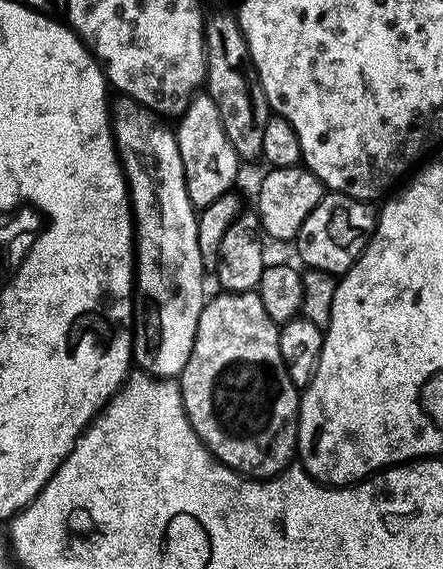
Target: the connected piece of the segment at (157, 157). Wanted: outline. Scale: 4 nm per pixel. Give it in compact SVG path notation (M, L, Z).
M117 96L111 102L111 121L113 123L113 143L117 145L117 157L121 159L121 168L125 171L125 183L129 186L129 201L133 208L133 220L135 223L135 297L133 299L133 362L144 373L152 374L154 378L173 378L180 375L181 370L187 364L191 356L191 348L195 344L195 332L197 321L203 312L207 301L205 294L205 274L207 268L203 264L203 256L199 256L199 232L197 231L198 211L191 204L187 196L187 180L183 172L183 156L179 156L179 144L177 135L172 129L165 127L166 119L156 114L151 108L147 108L139 100L128 96Z

